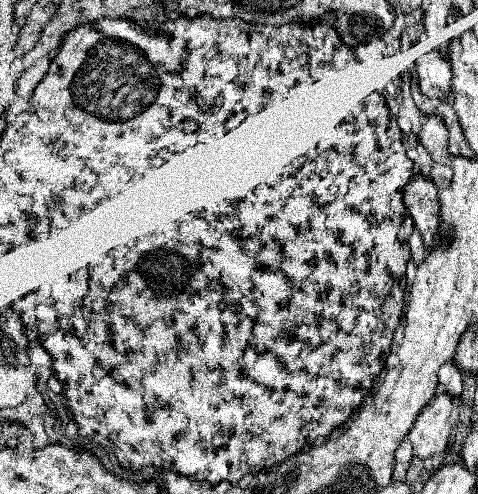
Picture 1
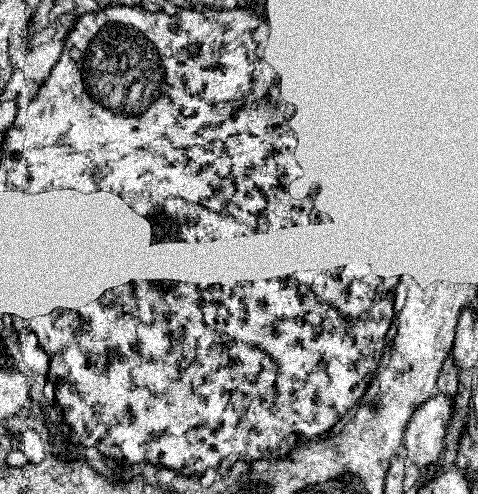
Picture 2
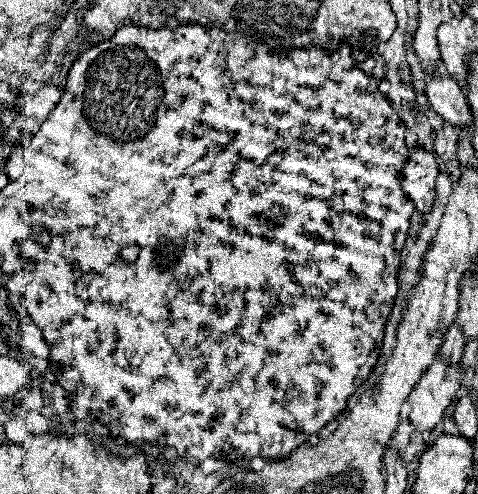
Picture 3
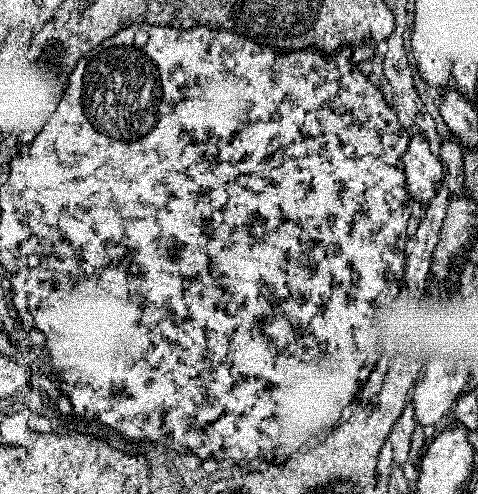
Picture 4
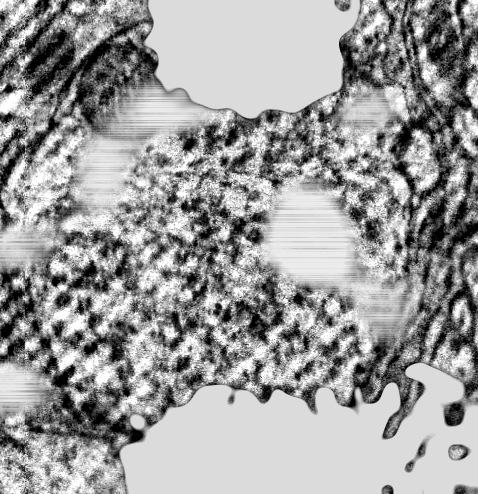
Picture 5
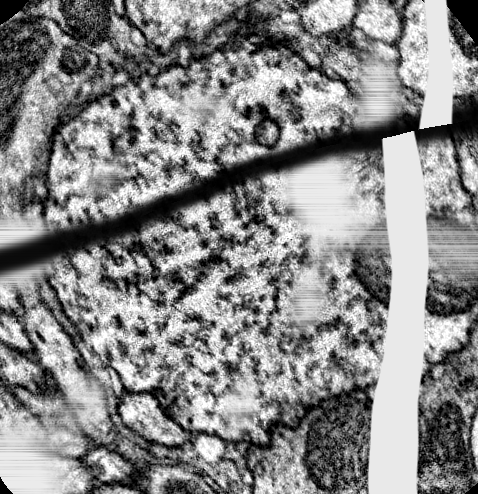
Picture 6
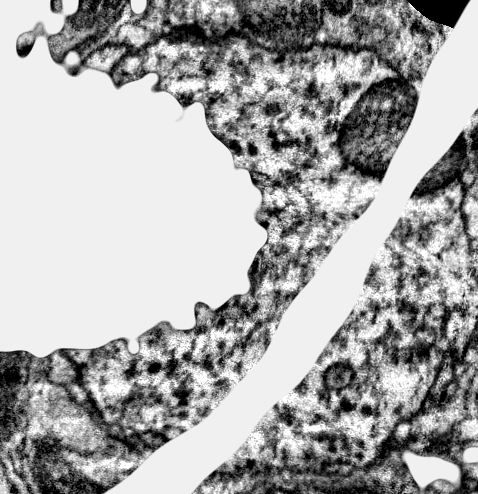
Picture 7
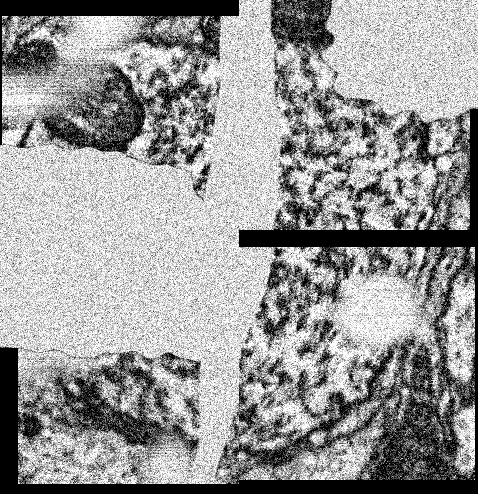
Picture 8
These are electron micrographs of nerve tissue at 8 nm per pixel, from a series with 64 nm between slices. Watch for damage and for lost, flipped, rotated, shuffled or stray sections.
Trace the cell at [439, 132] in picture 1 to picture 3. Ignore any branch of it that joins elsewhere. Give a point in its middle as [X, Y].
[445, 141]

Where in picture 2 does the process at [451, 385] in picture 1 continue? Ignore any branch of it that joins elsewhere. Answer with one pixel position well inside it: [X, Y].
[425, 435]

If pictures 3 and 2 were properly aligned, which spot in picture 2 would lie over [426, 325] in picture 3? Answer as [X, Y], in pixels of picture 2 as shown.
[426, 343]

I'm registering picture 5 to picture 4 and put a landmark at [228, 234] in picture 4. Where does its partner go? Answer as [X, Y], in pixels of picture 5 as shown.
[228, 234]

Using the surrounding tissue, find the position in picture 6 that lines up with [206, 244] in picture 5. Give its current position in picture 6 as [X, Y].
[239, 205]

